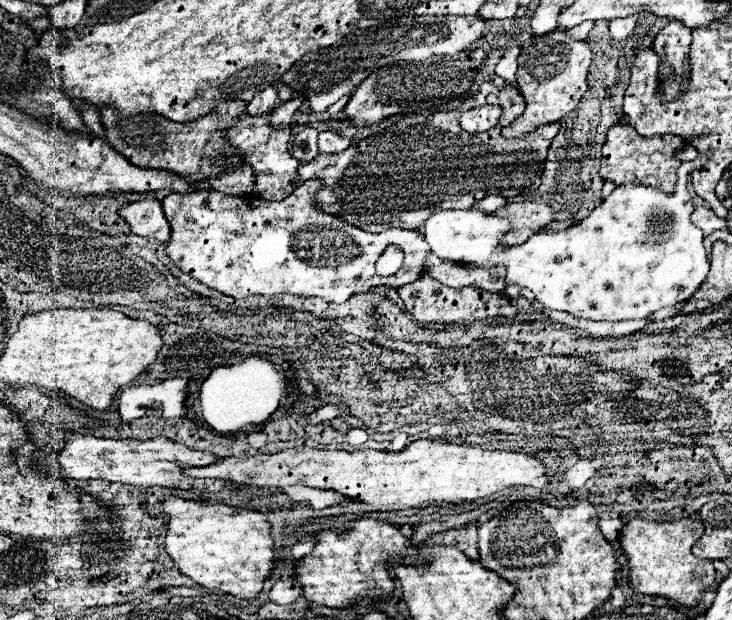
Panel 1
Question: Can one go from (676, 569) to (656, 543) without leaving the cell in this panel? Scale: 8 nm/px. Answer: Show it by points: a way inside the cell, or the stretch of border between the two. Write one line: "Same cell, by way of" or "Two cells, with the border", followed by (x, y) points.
Same cell, by way of (670, 553)

